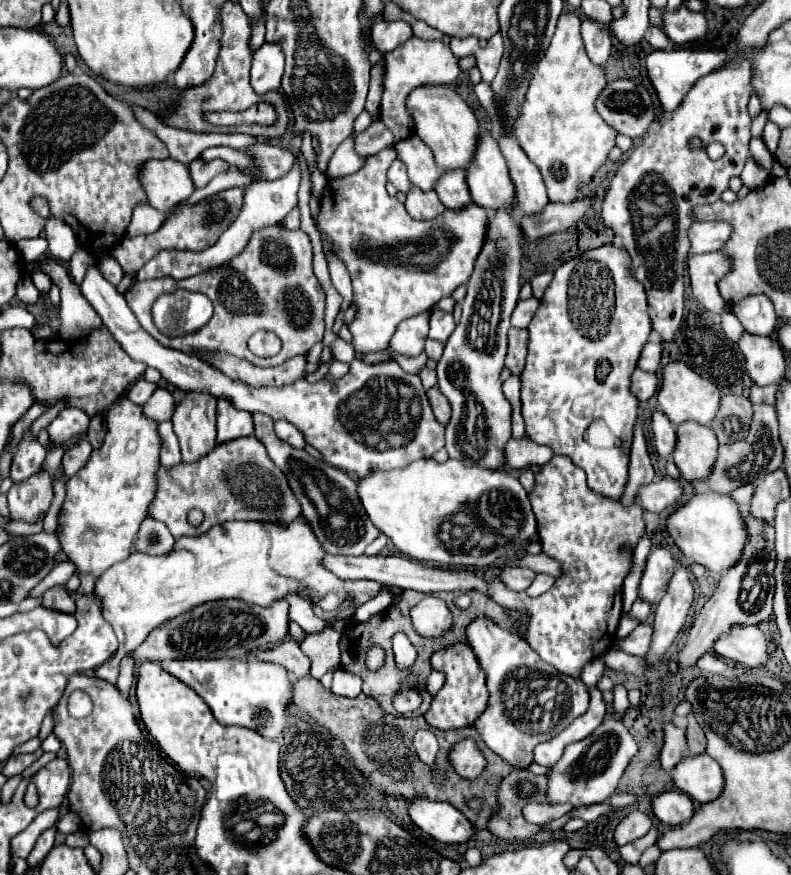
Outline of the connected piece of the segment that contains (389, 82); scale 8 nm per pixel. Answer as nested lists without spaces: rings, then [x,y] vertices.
[[[410,37],[398,49],[384,53],[384,81],[382,81],[382,105],[380,105],[380,119],[386,127],[394,133],[396,141],[410,137],[414,131],[414,119],[406,109],[406,97],[416,87],[432,87],[432,85],[446,85],[452,83],[458,73],[458,57],[450,51],[448,45],[442,41],[426,41],[418,37]]]

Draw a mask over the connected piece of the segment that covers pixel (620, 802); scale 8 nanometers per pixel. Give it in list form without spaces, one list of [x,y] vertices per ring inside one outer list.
[[[619,793],[619,794],[614,794],[609,799],[609,803],[610,805],[616,808],[625,808],[637,802],[637,800],[638,800],[638,797],[635,796],[634,794]]]

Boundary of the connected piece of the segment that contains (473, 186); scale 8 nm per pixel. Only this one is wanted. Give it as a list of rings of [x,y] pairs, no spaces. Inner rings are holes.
[[[490,133],[480,137],[478,155],[476,161],[472,161],[472,167],[466,171],[466,181],[476,205],[494,213],[514,213],[516,189],[510,179],[506,159]]]

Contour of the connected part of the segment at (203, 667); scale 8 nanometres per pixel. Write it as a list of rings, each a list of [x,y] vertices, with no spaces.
[[[190,659],[170,661],[166,671],[190,685],[208,703],[214,717],[222,725],[248,727],[266,739],[278,739],[288,725],[286,709],[292,703],[292,683],[288,671],[284,671],[280,665],[258,659]]]

